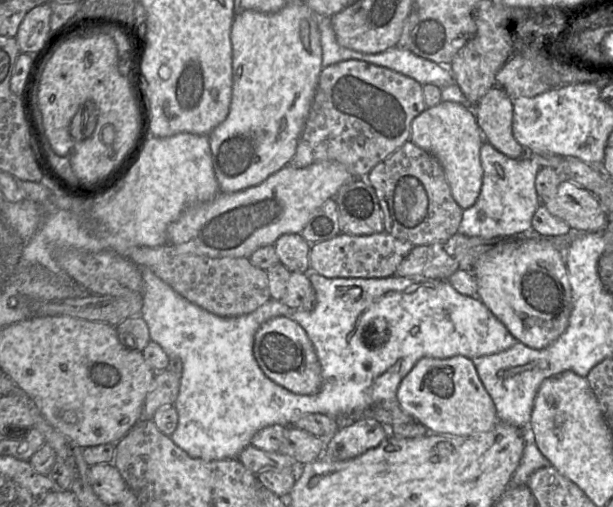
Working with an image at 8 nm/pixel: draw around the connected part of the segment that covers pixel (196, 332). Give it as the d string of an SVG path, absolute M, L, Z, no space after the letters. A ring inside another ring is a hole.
M140 267L143 280L143 307L140 311L141 317L147 323L151 341L160 345L168 357L175 356L181 359L183 371L180 377L179 395L173 404L178 414L178 426L170 436L171 440L191 458L204 461L218 461L237 458L241 451L251 444L254 435L265 427L272 425L291 426L302 416L310 413L320 413L332 418L346 417L350 423L356 419L363 418L363 414L373 405L386 400L395 400L398 387L403 378L409 374L415 364L423 357L446 359L457 355L468 358L495 354L509 349L518 341L508 331L504 324L499 321L492 312L483 304L479 298L469 297L457 292L448 282L443 279L432 279L424 276L398 276L393 275L384 278L327 278L316 272L310 272L308 278L316 292L316 306L312 311L292 309L280 300L269 298L267 302L255 311L232 318L223 318L214 315L176 293L168 284L158 278L147 267ZM285 316L297 322L307 333L312 341L320 366L322 386L320 390L312 395L295 394L270 380L258 366L252 351L254 336L262 324L272 318Z

